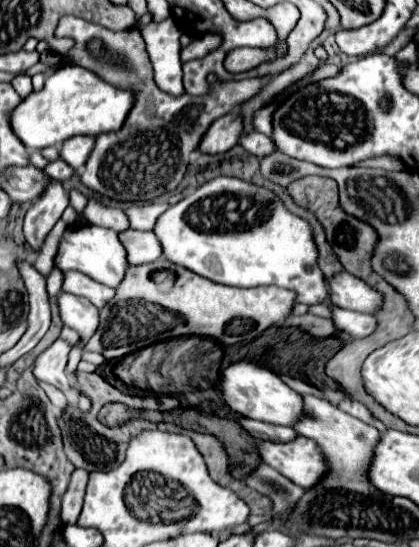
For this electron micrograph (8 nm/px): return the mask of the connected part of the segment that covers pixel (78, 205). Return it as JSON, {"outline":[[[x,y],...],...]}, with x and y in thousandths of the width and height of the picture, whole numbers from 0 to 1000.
{"outline":[[[167,346],[167,375],[181,382],[186,404],[196,404],[196,382],[205,375],[205,360],[186,346]]]}

